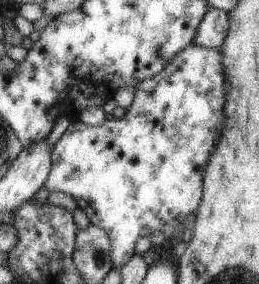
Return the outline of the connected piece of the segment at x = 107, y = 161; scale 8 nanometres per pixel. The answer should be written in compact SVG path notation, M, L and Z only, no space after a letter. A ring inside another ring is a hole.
M191 42L186 48L175 54L158 74L143 79L142 82L139 82L134 87L136 92L133 103L126 110L123 117L105 120L104 123L98 126L88 126L81 122L80 119L73 118L62 137L54 145L52 149L52 166L49 177L45 180L45 187L49 191L69 193L78 202L78 207L90 219L90 223L107 231L112 243L111 257L113 267L127 263L127 260L135 254L133 249L140 237L150 236L155 231L161 231L166 237L165 241L171 242L180 235L180 230L184 228L183 225L187 216L196 213L202 198L205 166L212 151L215 149L216 143L219 141L219 131L221 131L223 121L225 121L225 113L223 113L225 87L223 87L223 81L225 79L223 79L223 67L221 67L221 53L217 49L199 47L196 46L195 42Z

